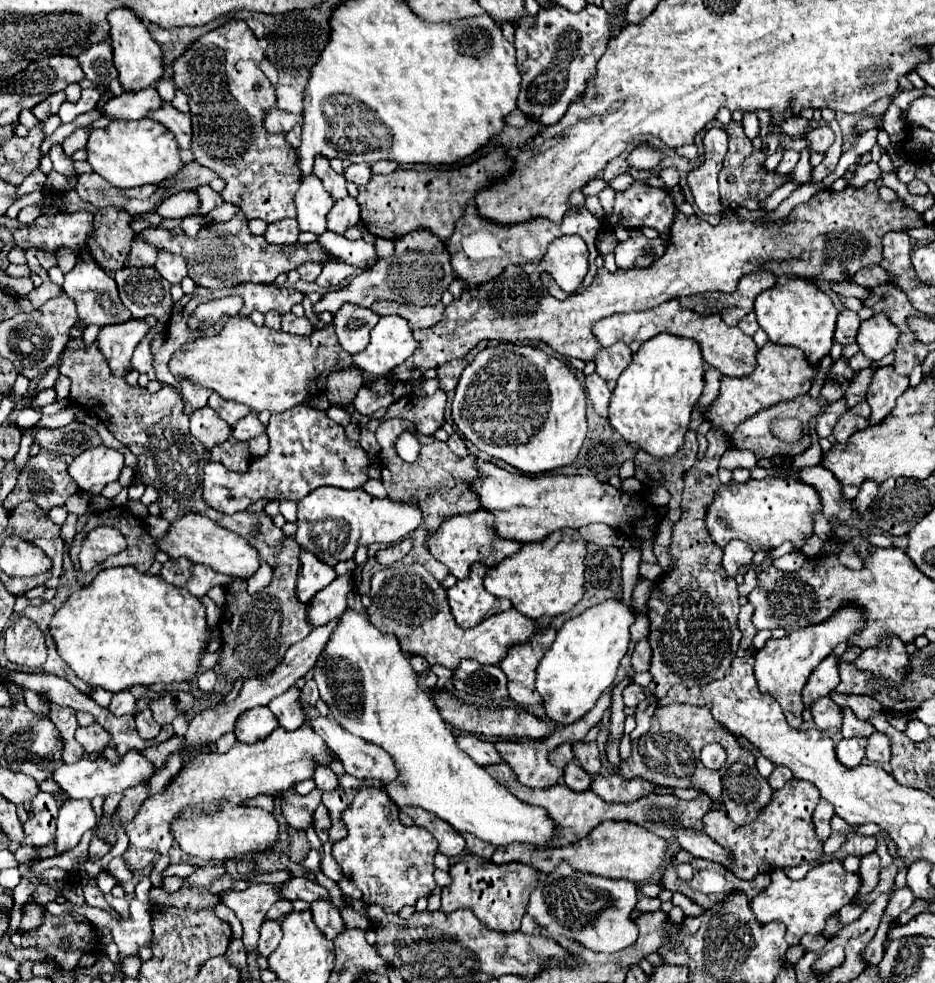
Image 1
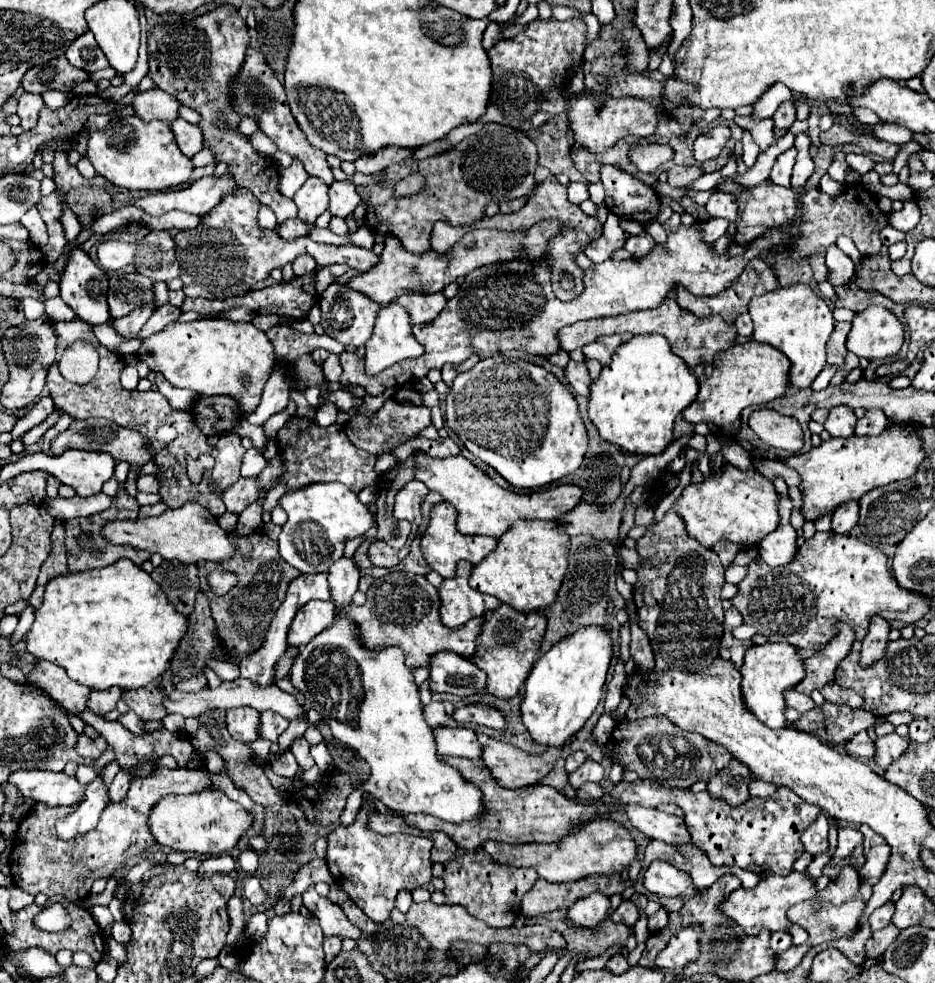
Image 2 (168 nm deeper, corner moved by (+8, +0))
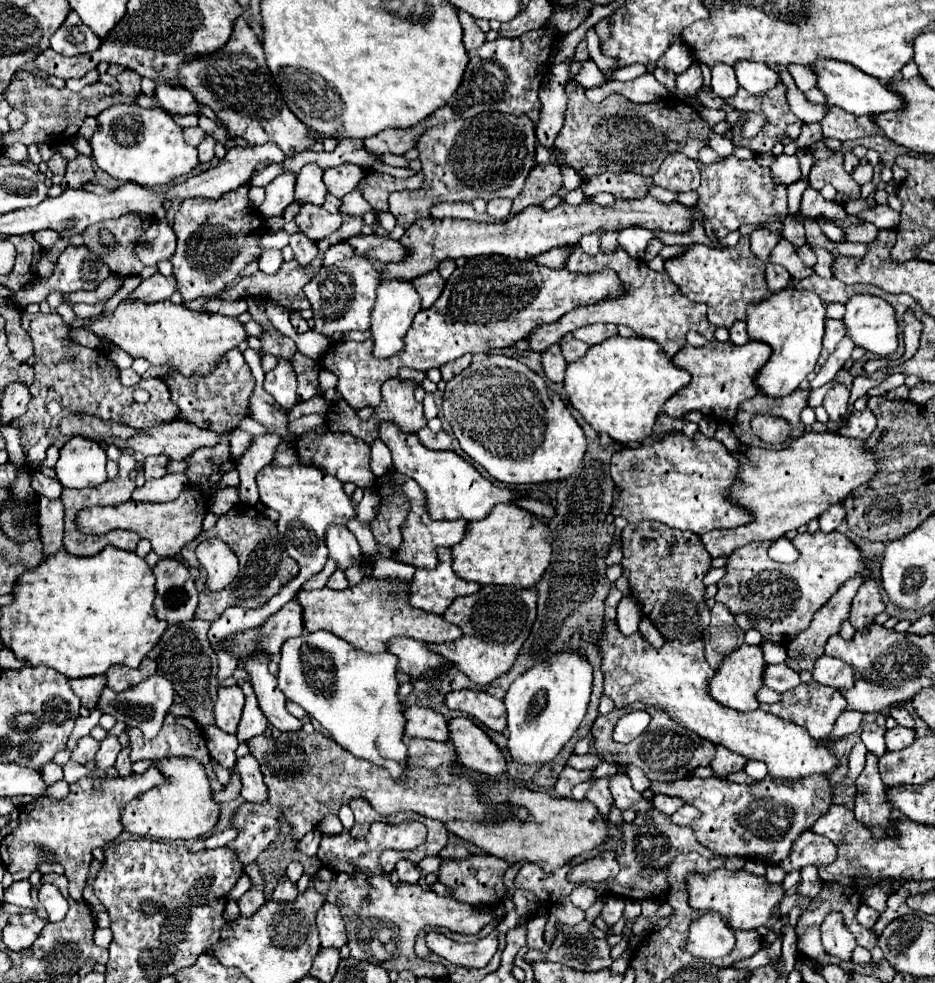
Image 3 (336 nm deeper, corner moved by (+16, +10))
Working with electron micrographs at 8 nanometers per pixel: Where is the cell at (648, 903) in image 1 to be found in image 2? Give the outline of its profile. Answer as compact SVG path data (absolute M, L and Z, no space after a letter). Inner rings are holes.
M624 900L620 904L620 908L610 916L612 920L620 922L620 924L626 924L626 926L634 926L638 922L638 910L636 906L630 902L630 900Z

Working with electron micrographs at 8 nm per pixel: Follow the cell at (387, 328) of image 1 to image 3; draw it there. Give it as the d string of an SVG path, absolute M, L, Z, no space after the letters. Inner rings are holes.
M390 280L380 284L378 288L378 298L372 310L372 322L370 322L370 332L372 332L372 354L376 358L388 358L396 356L404 348L404 336L412 324L414 314L420 310L420 296L414 290L412 282L400 282L400 280Z

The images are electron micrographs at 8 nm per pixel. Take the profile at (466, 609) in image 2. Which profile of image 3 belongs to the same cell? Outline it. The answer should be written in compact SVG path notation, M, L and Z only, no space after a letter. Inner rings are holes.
M438 548L440 564L434 570L416 570L412 578L412 598L410 604L428 612L442 614L454 598L476 594L482 586L478 582L466 582L452 570L452 550Z

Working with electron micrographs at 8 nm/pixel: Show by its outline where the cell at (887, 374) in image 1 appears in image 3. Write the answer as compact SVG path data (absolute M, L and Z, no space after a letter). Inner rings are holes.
M866 408L862 412L852 412L852 416L846 420L844 426L840 426L840 434L842 436L850 436L850 438L860 438L860 440L866 440L872 430L876 428L876 418L874 414Z

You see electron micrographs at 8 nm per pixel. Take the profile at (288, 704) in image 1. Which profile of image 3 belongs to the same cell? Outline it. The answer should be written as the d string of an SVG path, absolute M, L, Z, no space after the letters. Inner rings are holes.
M248 682L242 686L242 692L244 692L245 704L242 710L242 720L240 720L240 726L236 732L240 742L260 736L268 728L268 720L260 712L260 706L256 704L256 694L252 692L252 686Z

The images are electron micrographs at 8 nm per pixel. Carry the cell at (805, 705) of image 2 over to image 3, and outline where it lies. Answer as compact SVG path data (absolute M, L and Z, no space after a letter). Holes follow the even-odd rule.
M768 664L764 670L764 684L776 692L790 692L800 684L798 672L786 668L786 664Z

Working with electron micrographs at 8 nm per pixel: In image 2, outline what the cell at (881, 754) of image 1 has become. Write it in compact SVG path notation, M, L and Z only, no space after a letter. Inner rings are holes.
M886 734L882 738L876 738L876 758L874 762L880 768L888 768L894 760L898 760L910 744L910 738L900 738L898 734Z

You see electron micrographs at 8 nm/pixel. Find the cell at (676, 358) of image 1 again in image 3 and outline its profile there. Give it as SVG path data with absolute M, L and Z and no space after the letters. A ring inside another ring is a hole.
M620 334L592 346L586 356L582 356L576 362L570 362L566 368L566 392L570 396L572 406L584 416L584 420L596 430L606 432L614 442L630 444L638 442L644 444L650 440L656 416L666 404L668 398L672 398L680 388L684 388L690 382L690 374L686 370L680 370L668 356L664 356L664 350L656 340L648 340L646 336L630 336L624 338Z

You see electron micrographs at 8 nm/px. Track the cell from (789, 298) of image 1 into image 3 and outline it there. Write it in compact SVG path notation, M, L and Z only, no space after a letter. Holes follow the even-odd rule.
M788 286L780 292L772 292L768 298L762 298L760 302L748 304L748 336L752 340L762 340L772 346L772 356L756 378L760 392L778 398L790 394L802 384L802 380L814 370L818 362L824 336L824 320L824 302L814 292L798 290L794 286Z

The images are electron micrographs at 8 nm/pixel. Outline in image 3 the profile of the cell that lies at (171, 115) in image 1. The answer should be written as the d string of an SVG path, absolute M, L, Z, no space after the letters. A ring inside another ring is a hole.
M184 128L182 130L184 132L184 140L190 144L190 146L198 146L200 144L200 140L204 138L204 130L202 128Z

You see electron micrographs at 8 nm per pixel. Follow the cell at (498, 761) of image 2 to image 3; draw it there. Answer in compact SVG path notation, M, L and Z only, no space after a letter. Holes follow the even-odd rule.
M470 718L450 720L450 742L456 746L458 762L470 770L498 778L506 774L506 758L492 738Z

